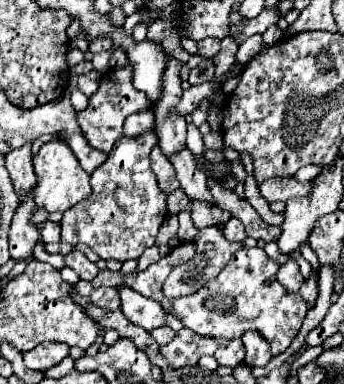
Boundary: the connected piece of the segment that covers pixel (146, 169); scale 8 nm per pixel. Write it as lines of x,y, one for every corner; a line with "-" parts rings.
148,131
136,139
120,137
112,147
104,165
92,173
92,193
88,199
70,207
62,221
62,241
88,245
102,259
128,261
142,255
146,247
154,245
162,221
168,217
166,195
160,191
150,169
150,151
158,143
156,131

